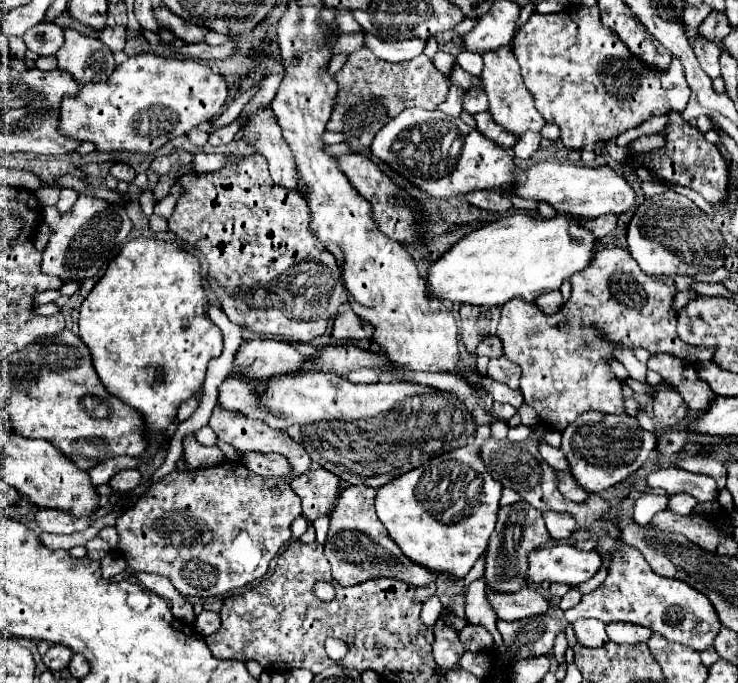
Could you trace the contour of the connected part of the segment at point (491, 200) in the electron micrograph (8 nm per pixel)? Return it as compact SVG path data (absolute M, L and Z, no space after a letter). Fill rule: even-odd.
M471 191L465 195L465 199L479 207L479 209L487 209L487 211L497 211L497 213L505 213L511 209L511 201L497 193L497 191Z

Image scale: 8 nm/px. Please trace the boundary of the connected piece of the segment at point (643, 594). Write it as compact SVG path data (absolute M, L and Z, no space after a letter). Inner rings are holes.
M621 545L613 551L613 563L609 567L605 583L593 593L583 595L577 607L565 611L565 619L569 623L589 617L599 619L603 623L635 623L655 633L661 633L669 641L691 647L699 653L713 645L713 639L721 629L719 619L715 619L715 609L705 595L699 595L699 591L695 591L683 581L667 579L653 573L643 555L629 545Z

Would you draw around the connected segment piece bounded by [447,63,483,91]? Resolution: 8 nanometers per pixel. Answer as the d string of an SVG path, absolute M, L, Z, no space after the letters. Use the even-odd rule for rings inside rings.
M457 63L453 65L451 75L449 75L447 79L449 79L449 83L451 83L451 85L455 85L455 87L459 87L459 89L463 89L463 91L469 91L469 89L473 89L473 87L481 87L481 85L483 85L479 77L469 75L469 73L467 73L467 71L463 71Z

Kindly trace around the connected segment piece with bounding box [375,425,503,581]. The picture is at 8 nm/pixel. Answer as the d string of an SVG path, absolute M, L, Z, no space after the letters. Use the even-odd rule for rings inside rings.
M477 427L475 441L471 445L465 445L461 449L453 449L439 457L437 465L433 467L417 467L415 471L409 471L407 475L401 475L399 479L393 479L391 483L377 489L375 495L375 507L381 523L389 531L389 537L399 545L403 555L407 555L413 563L447 575L451 581L463 579L469 569L475 565L475 561L485 553L489 535L495 529L497 513L499 513L499 499L501 499L501 483L495 481L487 471L479 457L479 447L483 441L491 435L489 427Z

